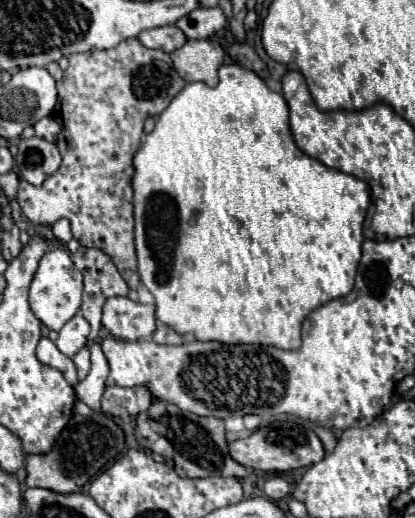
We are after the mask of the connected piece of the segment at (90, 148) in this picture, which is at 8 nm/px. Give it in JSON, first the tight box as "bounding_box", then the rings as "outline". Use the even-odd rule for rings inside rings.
{"bounding_box":[18,38,184,288],"outline":[[[128,38],[110,50],[92,50],[72,54],[62,80],[58,82],[58,114],[62,118],[62,166],[42,186],[30,186],[26,180],[18,188],[18,204],[24,216],[34,224],[54,224],[58,218],[68,218],[72,234],[82,246],[98,246],[106,250],[130,288],[140,286],[134,250],[134,218],[132,218],[132,158],[140,148],[144,120],[160,114],[170,100],[184,88],[184,80],[172,66],[170,54],[150,50],[138,38]]]}

